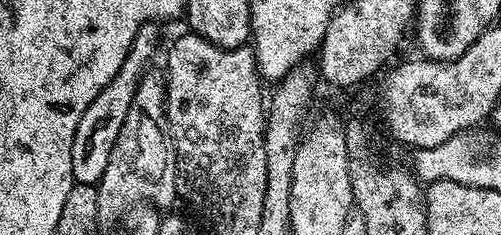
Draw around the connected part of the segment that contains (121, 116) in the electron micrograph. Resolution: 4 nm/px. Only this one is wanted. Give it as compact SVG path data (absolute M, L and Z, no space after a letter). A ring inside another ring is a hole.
M146 24L141 28L134 40L134 44L130 48L130 52L126 56L126 60L122 64L122 68L118 72L118 76L109 86L102 88L102 92L98 92L94 104L90 104L90 108L86 112L82 126L85 131L90 132L90 137L92 137L93 179L99 180L103 175L111 149L114 148L115 141L118 140L123 120L126 119L135 90L139 86L140 78L149 69L148 61L151 60L152 53L156 50L156 46L152 42L156 42L160 38L160 34L156 29L157 27L152 24ZM92 122L94 122L93 130Z

